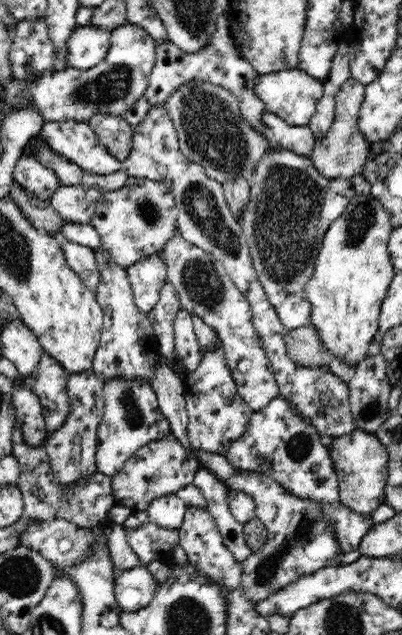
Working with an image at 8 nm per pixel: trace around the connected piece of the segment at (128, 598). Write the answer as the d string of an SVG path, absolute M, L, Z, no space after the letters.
M144 565L123 570L115 579L115 600L119 609L138 611L146 607L154 599L159 584Z

